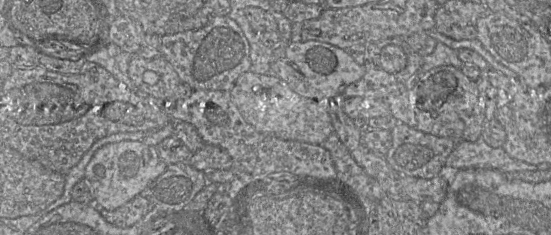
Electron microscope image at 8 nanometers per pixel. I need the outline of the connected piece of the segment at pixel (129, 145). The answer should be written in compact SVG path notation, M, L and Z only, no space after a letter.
M119 141L99 148L88 162L83 180L89 187L97 207L113 211L134 199L167 168L156 146L139 141Z

